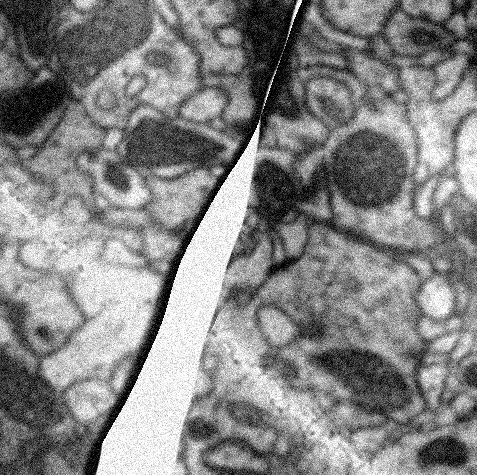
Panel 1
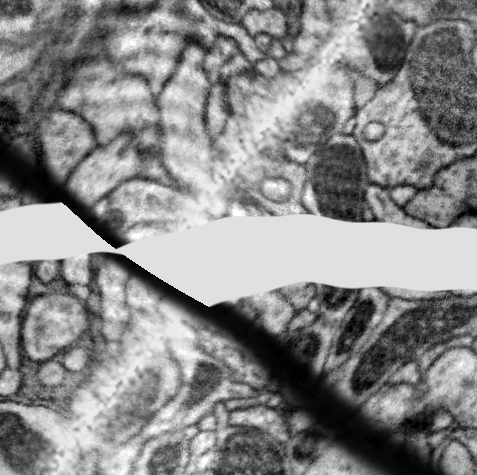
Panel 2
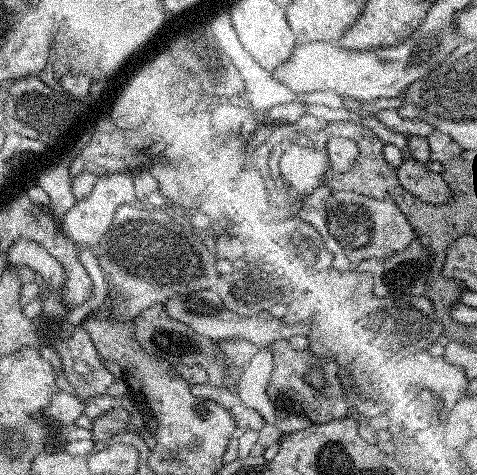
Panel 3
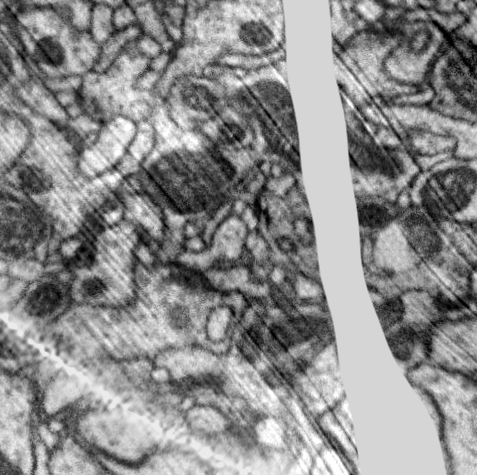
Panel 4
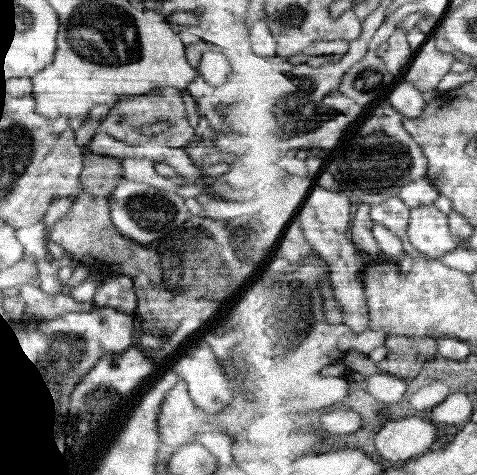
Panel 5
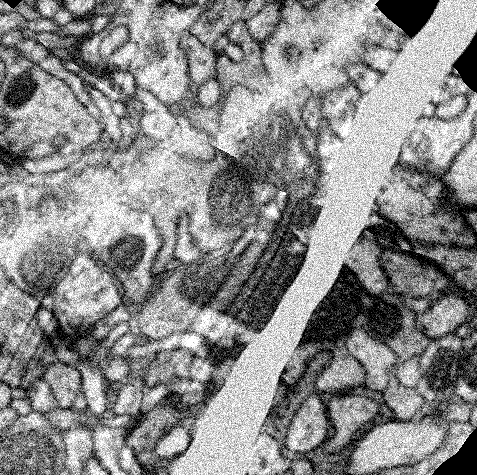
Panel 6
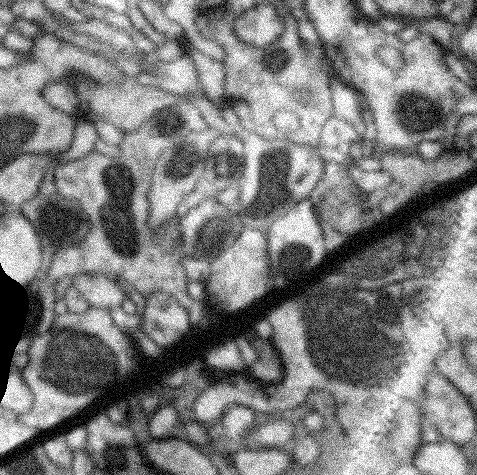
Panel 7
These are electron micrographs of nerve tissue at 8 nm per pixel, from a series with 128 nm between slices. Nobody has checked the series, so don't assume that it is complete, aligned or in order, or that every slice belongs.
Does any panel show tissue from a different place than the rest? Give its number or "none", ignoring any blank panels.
none

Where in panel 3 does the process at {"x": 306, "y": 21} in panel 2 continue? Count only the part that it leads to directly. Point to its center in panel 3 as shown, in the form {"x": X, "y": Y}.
{"x": 413, "y": 175}

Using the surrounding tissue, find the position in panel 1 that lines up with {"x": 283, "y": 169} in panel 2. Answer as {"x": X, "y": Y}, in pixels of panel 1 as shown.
{"x": 139, "y": 197}

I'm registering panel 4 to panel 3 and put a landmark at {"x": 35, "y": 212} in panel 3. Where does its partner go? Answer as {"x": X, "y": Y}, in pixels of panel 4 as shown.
{"x": 89, "y": 206}

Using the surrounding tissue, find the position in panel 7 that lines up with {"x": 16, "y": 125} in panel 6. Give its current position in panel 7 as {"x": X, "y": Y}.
{"x": 263, "y": 79}

